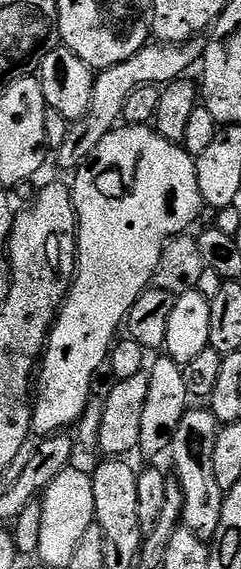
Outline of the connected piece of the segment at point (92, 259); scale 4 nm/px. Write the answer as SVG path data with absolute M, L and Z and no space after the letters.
M123 124L121 127L115 127L92 151L92 155L87 161L82 162L73 174L74 185L72 184L72 196L74 198L74 209L78 213L78 267L74 271L74 282L70 285L70 292L66 294L66 300L62 303L62 309L58 312L58 319L54 323L53 329L50 330L50 337L46 341L46 352L42 355L40 362L40 372L36 377L36 396L34 402L34 427L33 432L39 435L61 434L69 430L68 427L77 426L82 416L85 415L85 409L89 405L91 397L90 388L99 376L98 373L107 364L111 354L112 346L119 336L118 328L127 324L132 307L140 295L151 288L154 280L154 274L160 263L163 246L173 240L179 234L185 234L198 217L198 212L204 209L200 187L196 179L196 167L194 166L195 158L191 157L181 144L176 141L169 141L158 134L157 129L150 125L128 125Z

